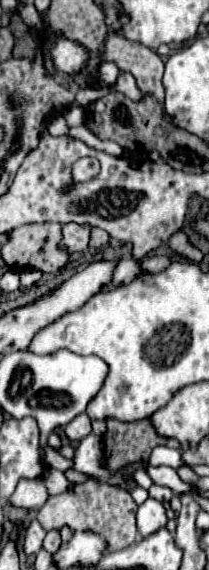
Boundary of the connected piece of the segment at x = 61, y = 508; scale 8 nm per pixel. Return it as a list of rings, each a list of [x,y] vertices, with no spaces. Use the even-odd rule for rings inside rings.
[[[87,481],[81,485],[71,485],[65,493],[49,497],[47,503],[39,509],[37,521],[45,531],[61,531],[63,527],[69,527],[71,531],[97,531],[105,539],[105,547],[111,551],[125,549],[135,543],[137,539],[137,503],[133,501],[131,493],[117,489],[113,485],[101,485],[97,481]]]

